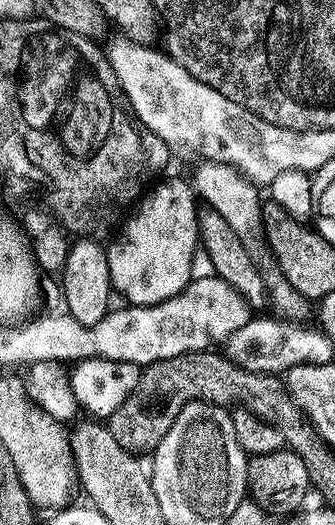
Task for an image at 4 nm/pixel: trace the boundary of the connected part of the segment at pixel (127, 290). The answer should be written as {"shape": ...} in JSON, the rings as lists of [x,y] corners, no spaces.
{"shape":[[[182,180],[157,184],[141,197],[139,208],[125,217],[122,236],[116,237],[106,248],[113,291],[123,292],[131,305],[159,304],[184,291],[191,281],[194,251],[200,246],[193,187]]]}

